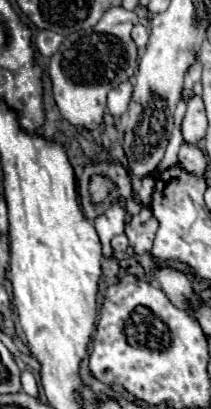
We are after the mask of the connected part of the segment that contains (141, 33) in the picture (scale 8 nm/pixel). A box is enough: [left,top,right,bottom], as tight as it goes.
[132,24,148,48]

